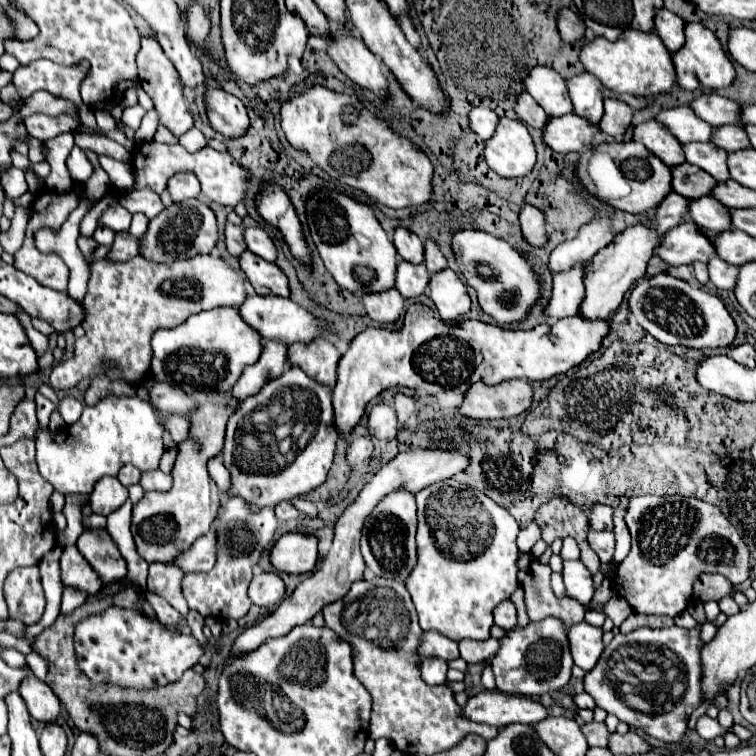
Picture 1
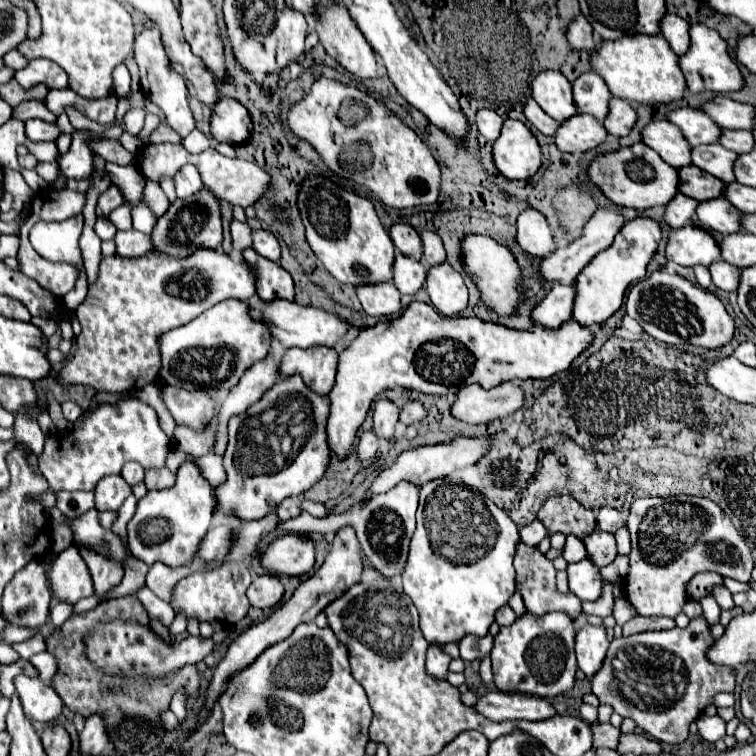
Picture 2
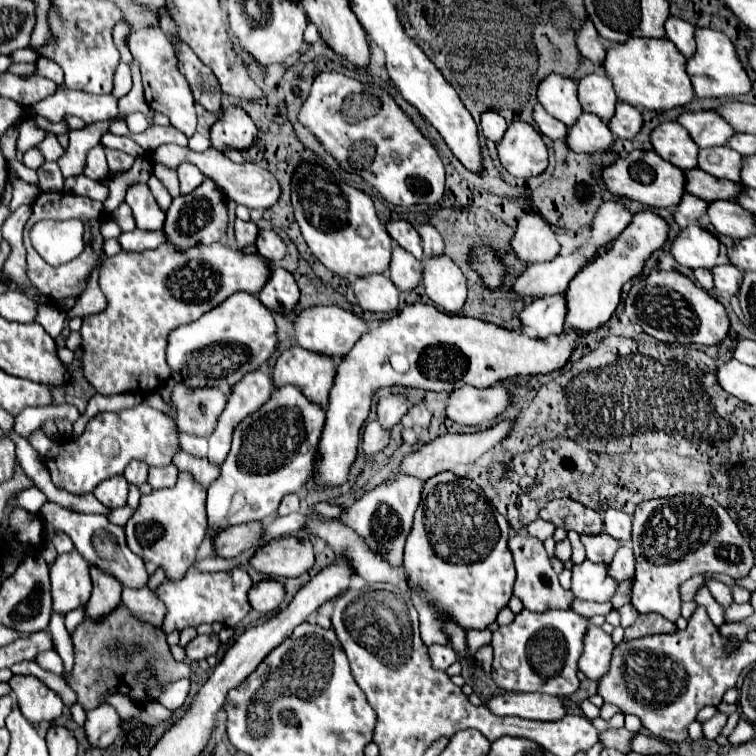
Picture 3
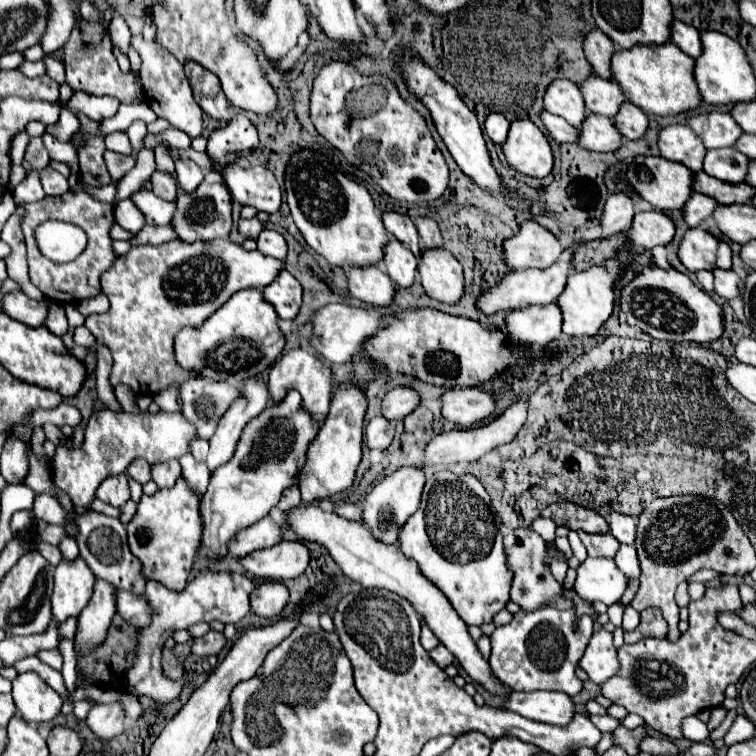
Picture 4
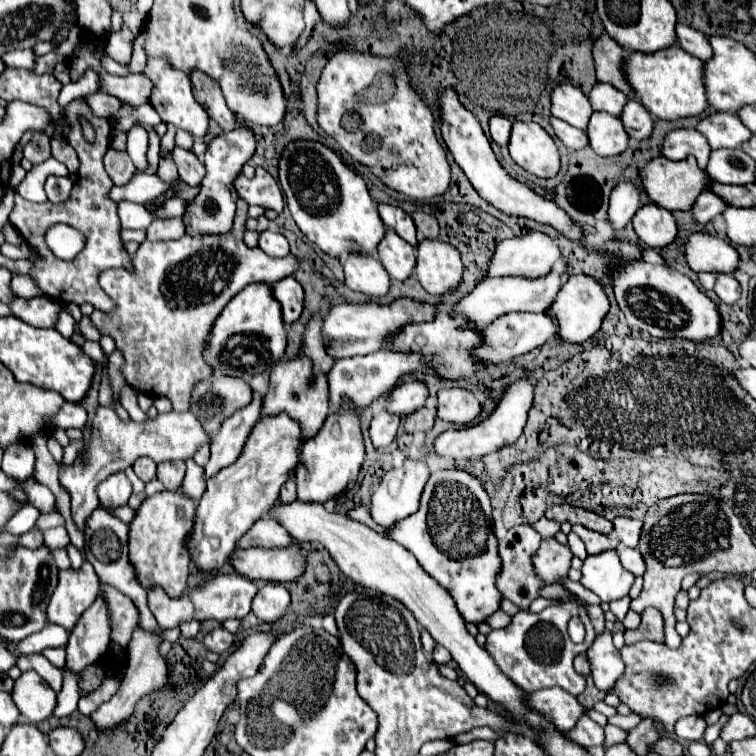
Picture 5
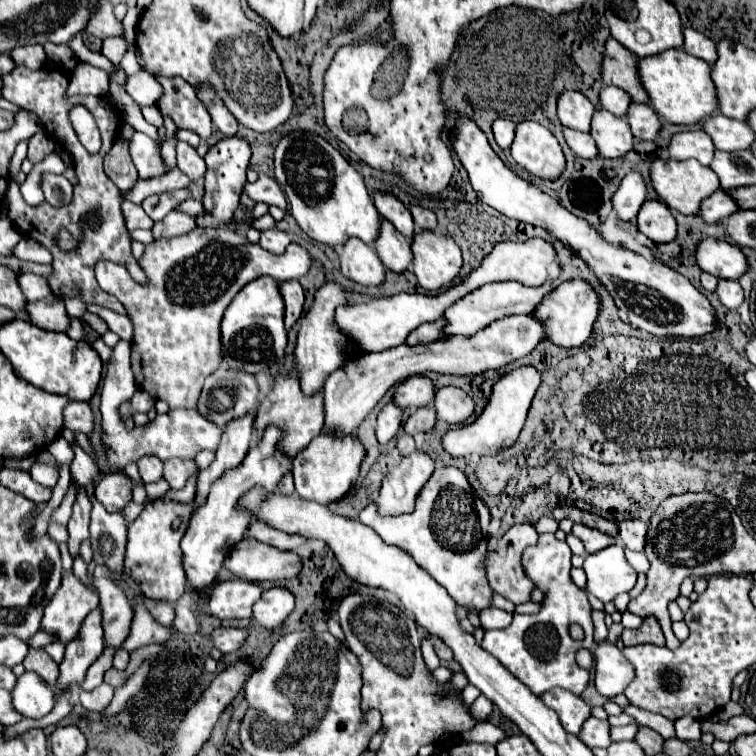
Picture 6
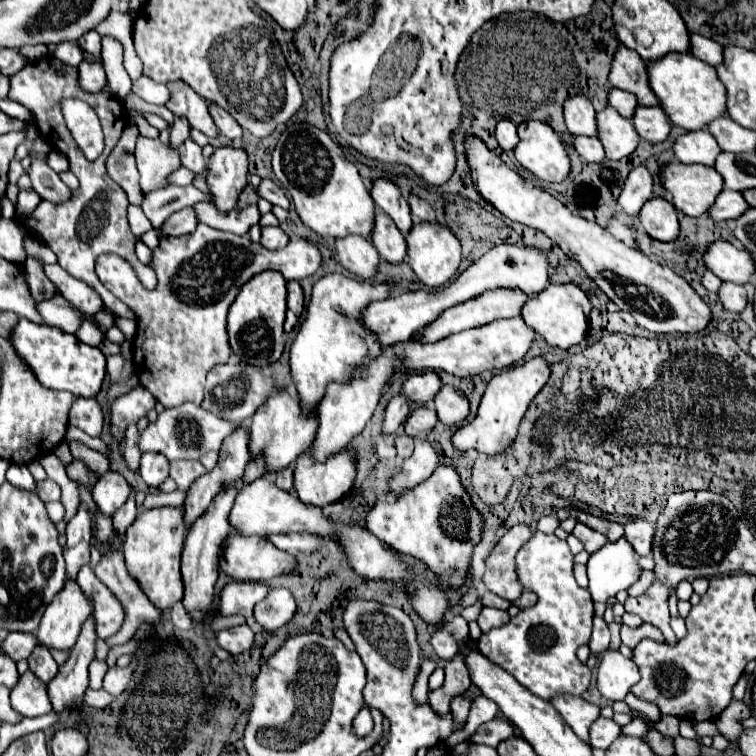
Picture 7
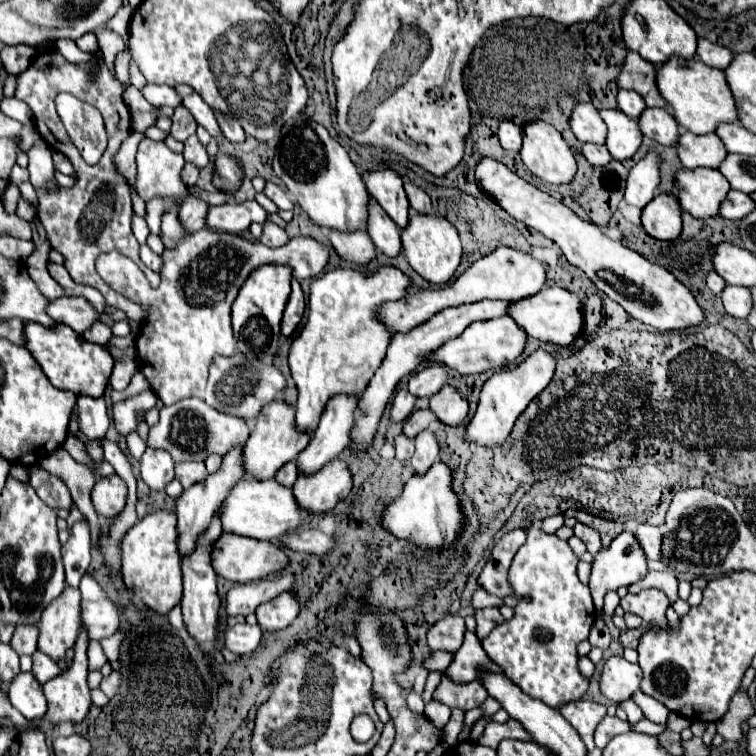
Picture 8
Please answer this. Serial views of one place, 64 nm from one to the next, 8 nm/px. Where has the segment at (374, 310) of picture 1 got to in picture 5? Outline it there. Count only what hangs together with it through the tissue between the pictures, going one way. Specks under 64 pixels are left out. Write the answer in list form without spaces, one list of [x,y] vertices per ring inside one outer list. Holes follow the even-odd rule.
[[[350,252],[344,258],[346,286],[368,294],[370,298],[384,296],[390,286],[390,276],[380,260],[368,252]]]

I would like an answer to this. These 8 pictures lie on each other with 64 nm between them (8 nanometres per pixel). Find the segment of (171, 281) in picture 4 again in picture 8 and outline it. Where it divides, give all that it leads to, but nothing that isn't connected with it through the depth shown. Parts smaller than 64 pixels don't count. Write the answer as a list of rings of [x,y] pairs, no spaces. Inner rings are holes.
[[[202,228],[202,230],[194,232],[192,236],[188,236],[188,240],[184,240],[184,244],[180,244],[180,248],[176,248],[176,252],[164,250],[162,260],[164,260],[164,268],[160,272],[162,284],[158,286],[158,290],[150,288],[142,270],[132,260],[128,260],[126,256],[120,256],[118,252],[108,252],[108,254],[100,256],[96,260],[96,270],[102,276],[102,280],[106,284],[110,284],[116,292],[120,292],[140,304],[150,306],[150,314],[144,320],[140,334],[136,338],[138,366],[146,374],[150,388],[156,392],[156,396],[162,400],[163,404],[168,406],[168,404],[174,404],[176,400],[182,400],[188,396],[204,398],[208,366],[210,366],[212,358],[216,354],[232,356],[232,352],[236,352],[236,338],[234,338],[232,322],[230,322],[230,308],[232,308],[232,302],[234,302],[240,286],[244,284],[244,280],[256,266],[286,264],[294,270],[294,278],[298,278],[298,280],[316,278],[326,268],[326,264],[330,260],[330,250],[314,238],[292,238],[288,244],[284,244],[280,248],[268,248],[262,242],[252,244],[248,240],[240,240],[240,236],[234,236],[234,234],[212,232],[208,228]]]

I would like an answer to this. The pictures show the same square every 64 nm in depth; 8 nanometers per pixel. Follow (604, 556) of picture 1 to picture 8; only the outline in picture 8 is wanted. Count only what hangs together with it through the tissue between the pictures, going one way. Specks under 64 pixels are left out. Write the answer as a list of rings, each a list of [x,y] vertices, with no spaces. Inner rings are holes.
[[[576,524],[574,526],[574,534],[586,544],[586,548],[588,548],[588,552],[590,554],[598,554],[600,550],[602,550],[602,544],[600,544],[600,534],[596,532],[596,530],[592,530],[590,526],[586,526],[586,524]]]

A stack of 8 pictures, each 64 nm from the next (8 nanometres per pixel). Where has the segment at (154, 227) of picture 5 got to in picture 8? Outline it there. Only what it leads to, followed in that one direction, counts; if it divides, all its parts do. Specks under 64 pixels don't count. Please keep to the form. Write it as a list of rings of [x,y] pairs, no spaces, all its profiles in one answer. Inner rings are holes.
[[[190,194],[188,200],[184,200],[180,208],[180,218],[184,220],[184,226],[190,228],[190,232],[196,232],[206,226],[206,216],[208,216],[210,204],[198,198],[196,194]]]

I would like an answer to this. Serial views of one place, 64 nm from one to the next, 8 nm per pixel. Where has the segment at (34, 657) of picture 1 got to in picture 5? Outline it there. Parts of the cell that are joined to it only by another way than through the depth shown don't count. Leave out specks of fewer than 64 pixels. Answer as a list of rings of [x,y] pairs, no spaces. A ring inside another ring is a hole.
[[[46,648],[42,654],[44,654],[54,666],[58,666],[58,668],[64,666],[64,660],[66,660],[66,652],[64,652],[64,648]]]

